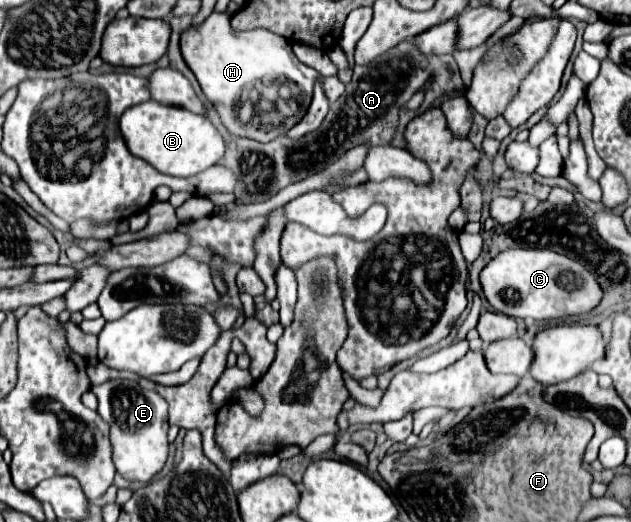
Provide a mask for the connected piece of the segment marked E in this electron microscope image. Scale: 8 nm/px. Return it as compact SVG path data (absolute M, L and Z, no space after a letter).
M107 380L99 386L91 386L91 392L99 400L99 416L111 426L113 462L117 472L131 482L149 482L163 468L169 452L167 402L157 392L145 392L133 380Z

